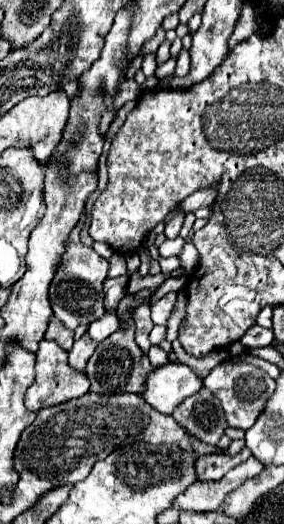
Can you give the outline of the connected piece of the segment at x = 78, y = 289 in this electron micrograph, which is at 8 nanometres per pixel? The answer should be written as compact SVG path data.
M80 215L80 223L76 223L72 235L68 235L68 251L64 251L60 259L60 267L56 269L56 275L50 283L50 305L54 315L68 327L76 329L78 325L90 325L98 317L104 315L104 293L102 283L108 275L108 261L100 257L94 249L88 249L80 243L80 229L84 227L86 215Z

